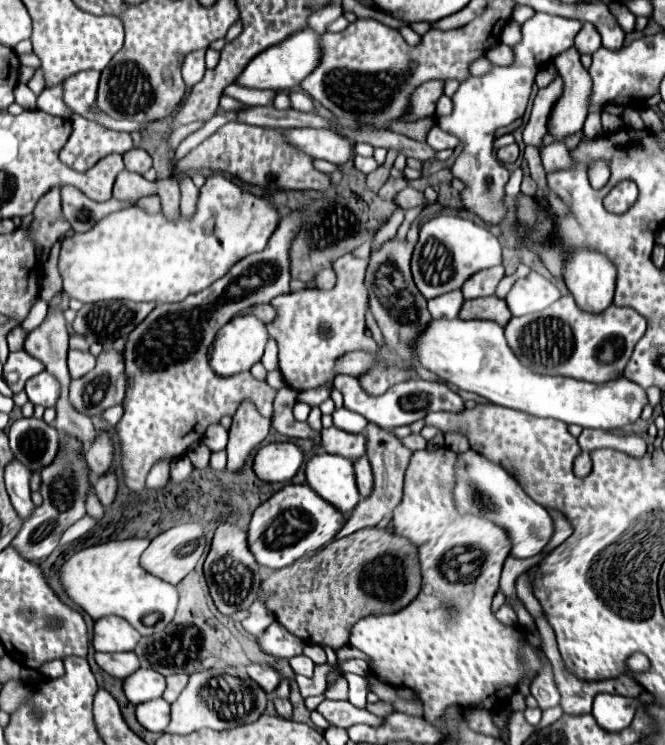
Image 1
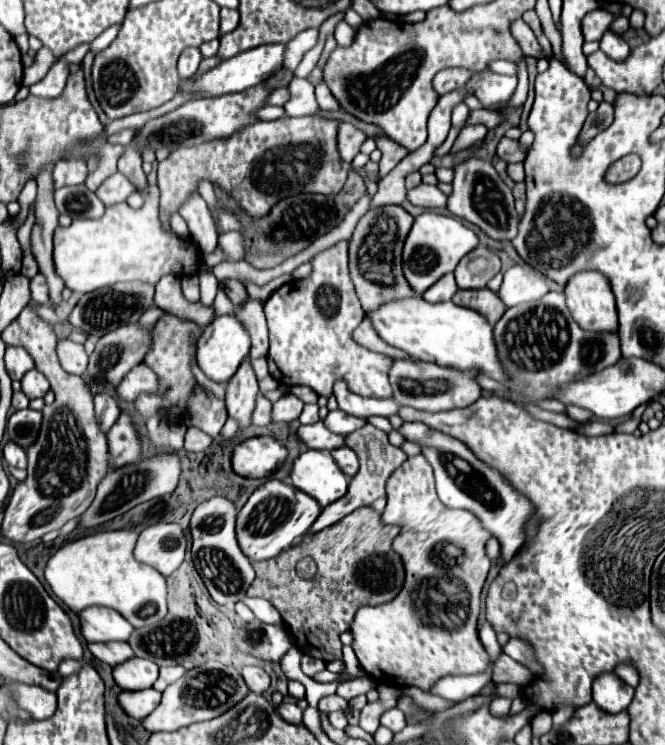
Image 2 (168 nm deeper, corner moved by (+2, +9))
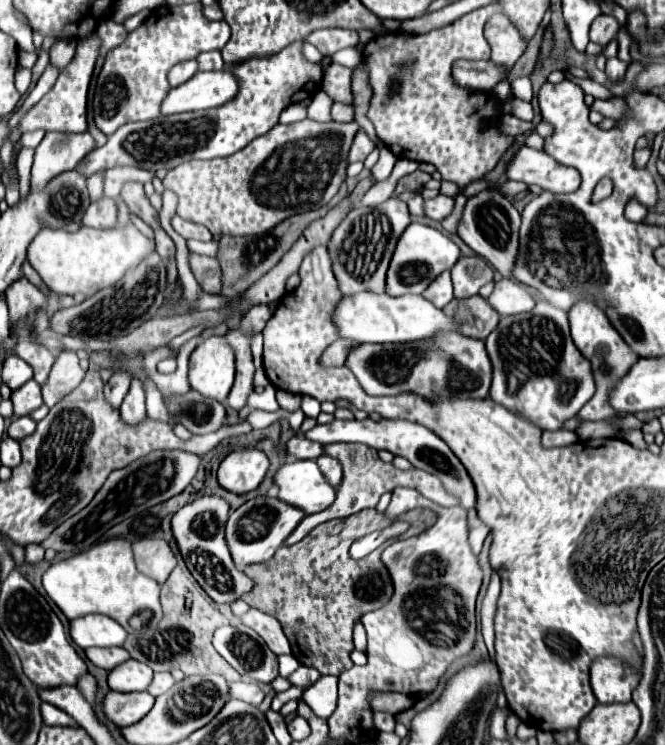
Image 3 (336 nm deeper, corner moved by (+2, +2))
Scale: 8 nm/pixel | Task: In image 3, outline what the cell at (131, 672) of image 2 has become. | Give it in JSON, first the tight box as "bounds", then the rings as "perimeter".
{"bounds":[109,658,153,692],"perimeter":[[[129,658],[109,672],[109,688],[117,692],[141,692],[147,690],[151,678],[153,670],[149,670],[149,666]]]}

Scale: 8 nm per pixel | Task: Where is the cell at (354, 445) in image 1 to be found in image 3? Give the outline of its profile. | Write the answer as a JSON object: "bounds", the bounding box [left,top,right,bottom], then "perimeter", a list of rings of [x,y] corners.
{"bounds":[287,432,323,460],"perimeter":[[[301,432],[295,434],[289,442],[287,442],[287,452],[293,454],[299,460],[315,460],[317,456],[323,454],[323,446],[317,442],[307,440]]]}

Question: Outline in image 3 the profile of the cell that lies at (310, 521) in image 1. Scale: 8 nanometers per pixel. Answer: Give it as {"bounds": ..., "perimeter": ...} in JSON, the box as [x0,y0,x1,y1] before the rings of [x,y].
{"bounds":[225,496,305,568],"perimeter":[[[257,496],[247,500],[235,512],[231,512],[227,526],[225,526],[225,540],[231,552],[231,558],[237,568],[245,568],[249,564],[265,562],[273,556],[273,552],[285,542],[285,538],[297,528],[301,518],[305,516],[303,510],[281,502],[279,498]]]}

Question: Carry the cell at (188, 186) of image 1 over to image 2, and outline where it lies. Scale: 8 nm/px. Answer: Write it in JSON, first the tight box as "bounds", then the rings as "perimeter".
{"bounds":[179,191,219,253],"perimeter":[[[197,191],[193,195],[189,195],[187,203],[183,203],[179,213],[187,221],[189,231],[191,231],[191,239],[201,249],[201,253],[213,253],[217,249],[219,235],[215,231],[209,207],[203,201],[203,197]]]}

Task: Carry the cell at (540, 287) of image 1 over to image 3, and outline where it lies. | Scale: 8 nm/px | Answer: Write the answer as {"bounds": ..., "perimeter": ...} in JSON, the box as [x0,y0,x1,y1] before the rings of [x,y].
{"bounds":[487,280,535,316],"perimeter":[[[499,280],[495,282],[495,288],[491,296],[487,298],[493,310],[497,310],[501,316],[513,316],[521,312],[529,312],[535,306],[535,300],[529,294],[529,288],[511,280]]]}

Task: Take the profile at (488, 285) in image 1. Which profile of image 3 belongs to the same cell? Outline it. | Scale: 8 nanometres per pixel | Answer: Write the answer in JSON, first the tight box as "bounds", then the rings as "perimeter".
{"bounds":[451,256,493,298],"perimeter":[[[479,256],[459,258],[451,270],[451,280],[455,288],[455,298],[471,298],[479,288],[493,280],[493,268]]]}

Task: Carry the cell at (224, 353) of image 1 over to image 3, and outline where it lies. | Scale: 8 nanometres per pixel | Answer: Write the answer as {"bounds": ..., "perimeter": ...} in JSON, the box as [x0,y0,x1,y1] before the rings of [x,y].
{"bounds":[189,336,235,402],"perimeter":[[[223,336],[203,340],[189,358],[189,384],[207,398],[223,402],[233,386],[235,354]]]}

